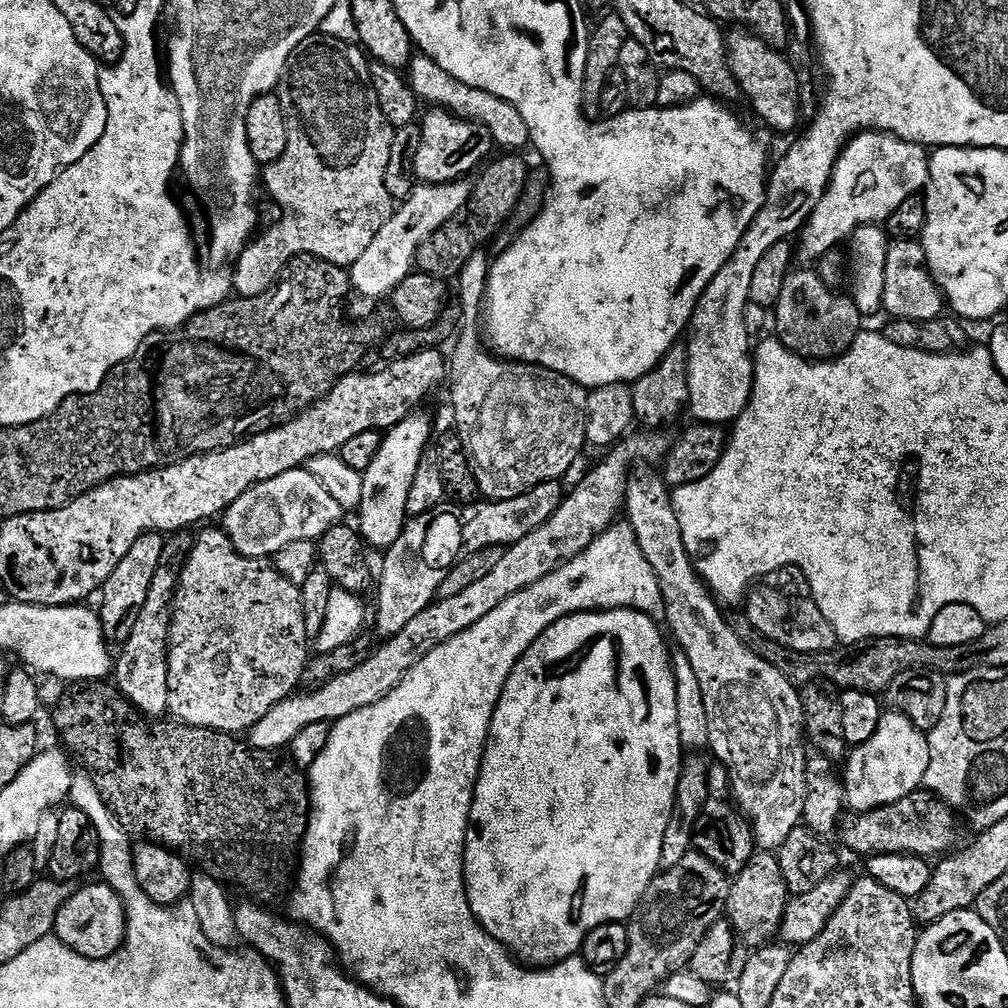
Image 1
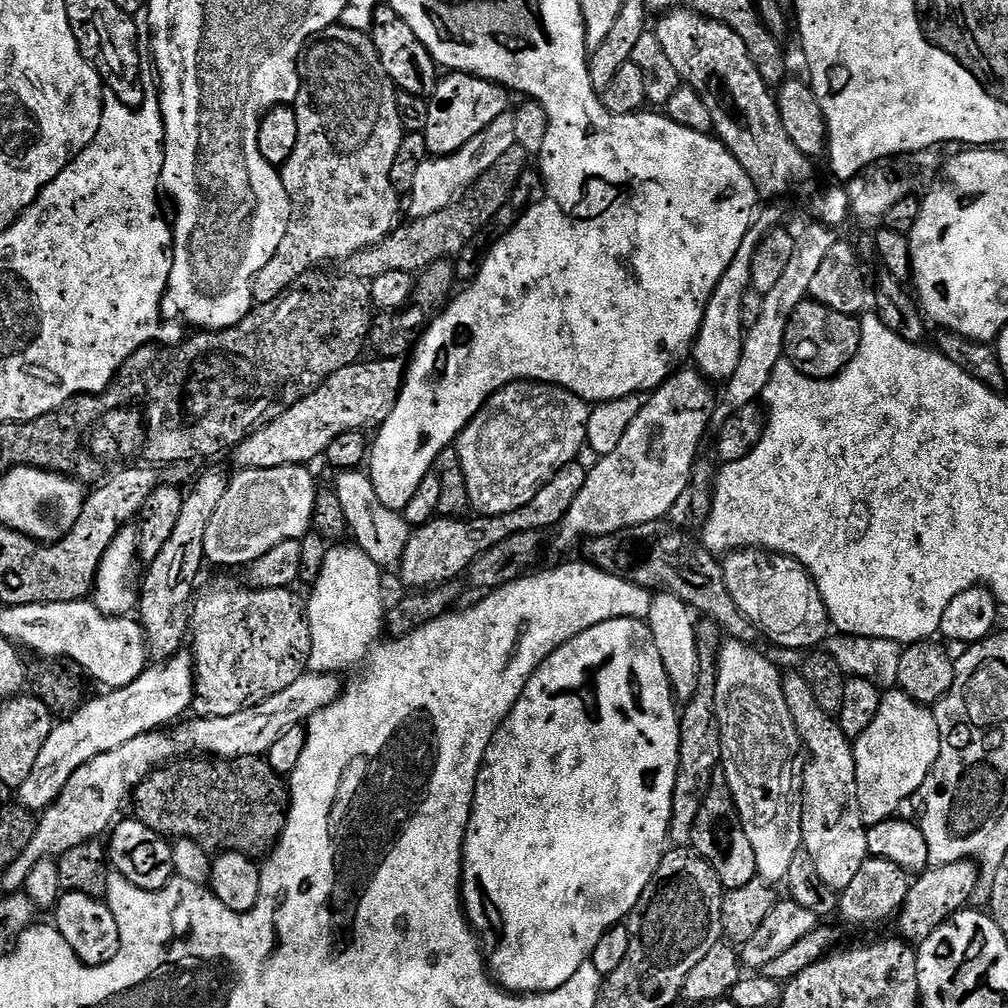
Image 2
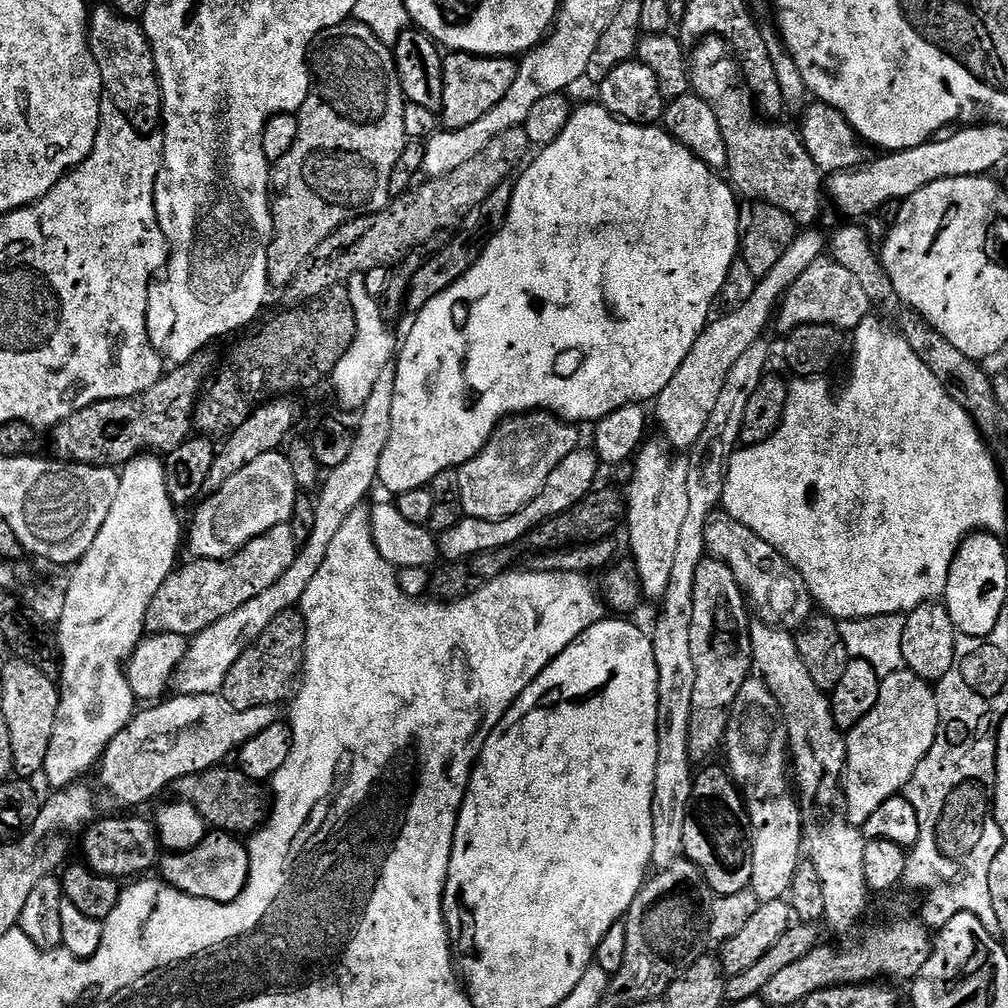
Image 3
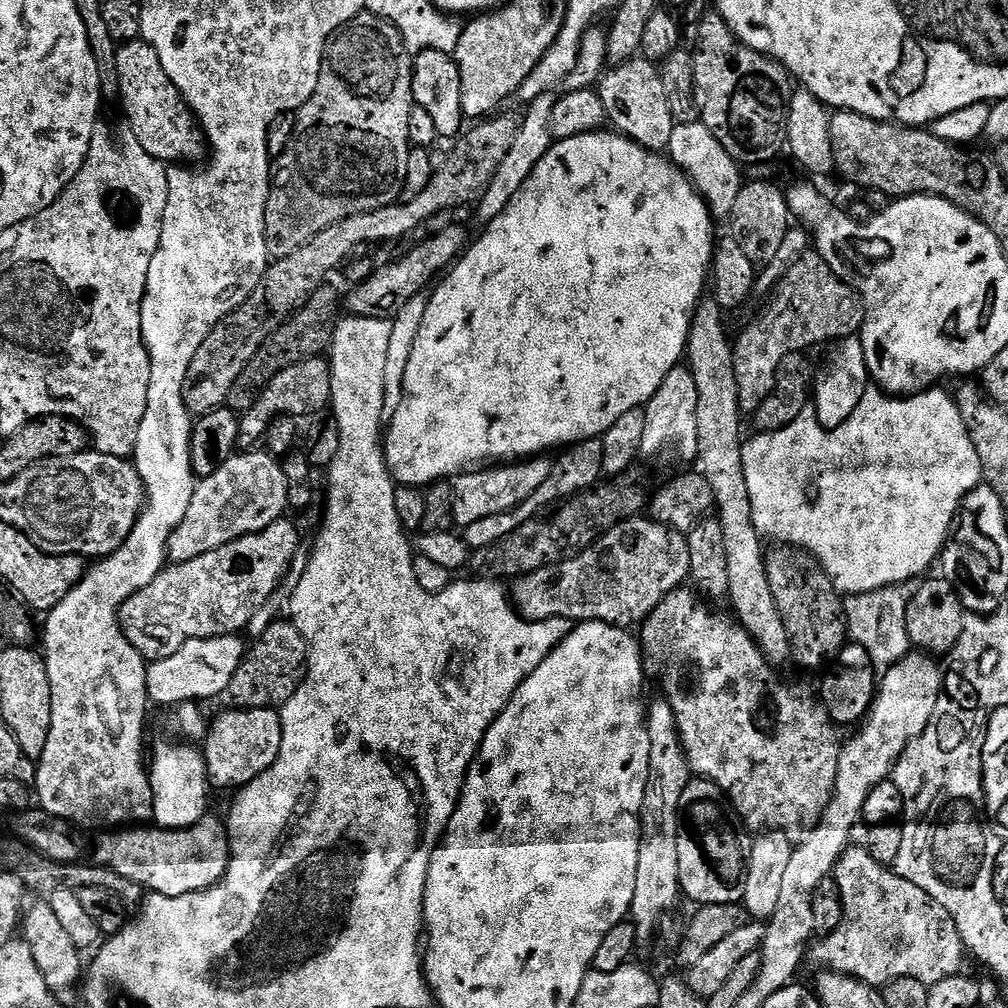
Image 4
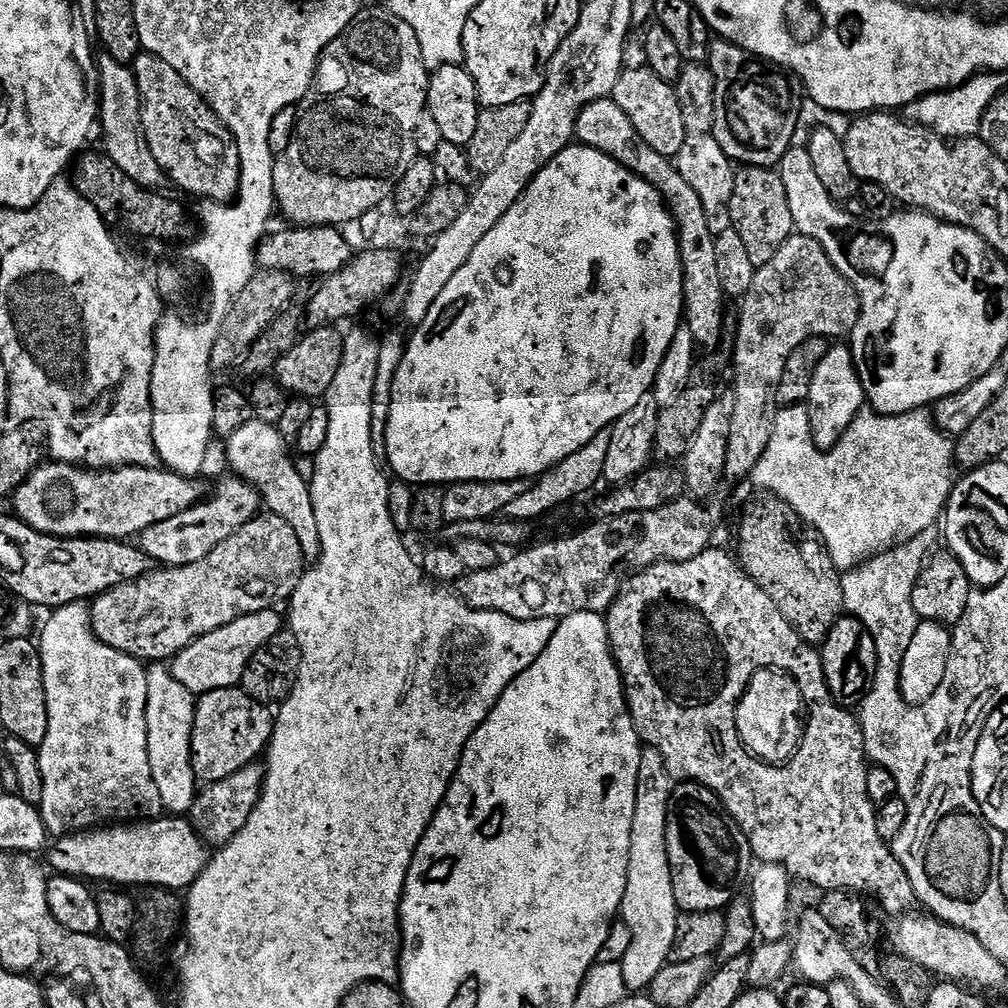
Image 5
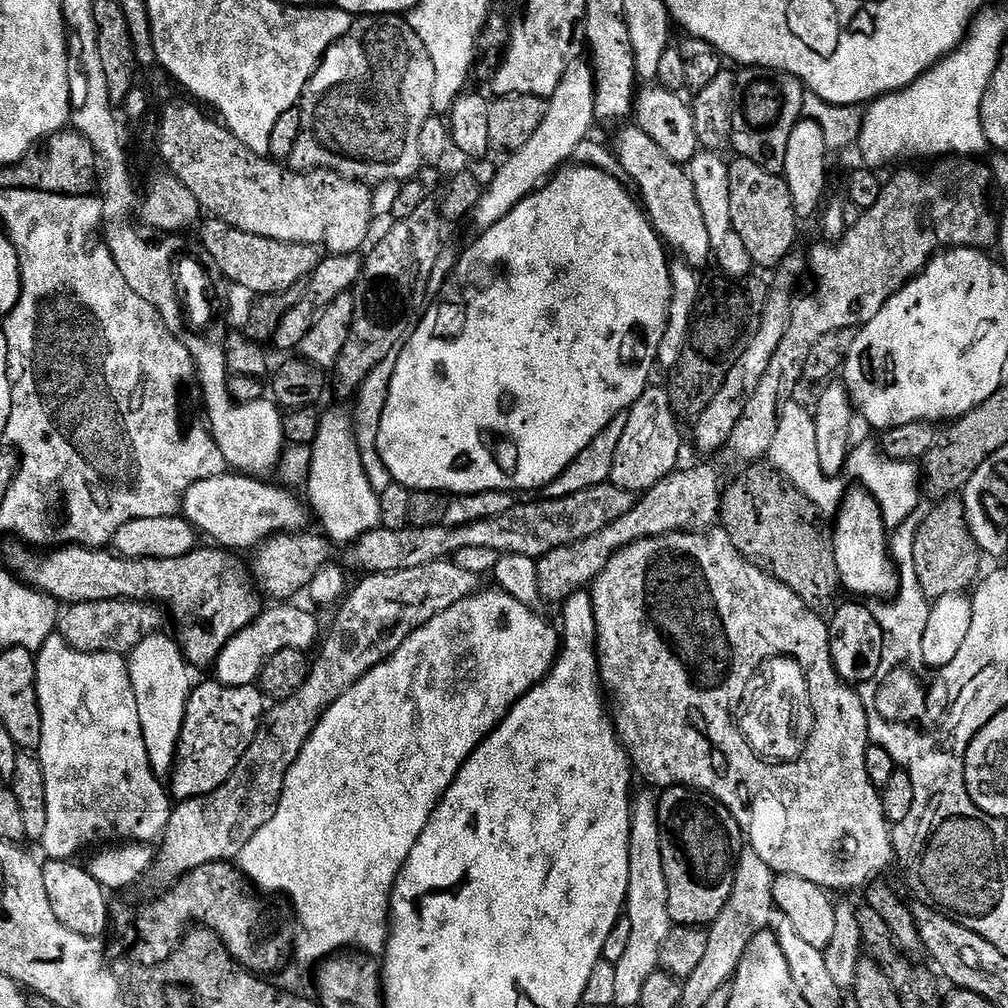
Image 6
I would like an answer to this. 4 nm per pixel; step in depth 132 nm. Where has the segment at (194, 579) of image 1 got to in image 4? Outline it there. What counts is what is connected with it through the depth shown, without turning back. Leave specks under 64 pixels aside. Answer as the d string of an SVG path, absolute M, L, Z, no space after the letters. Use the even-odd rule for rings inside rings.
M280 618L260 636L255 637L253 644L256 645L247 649L244 661L238 666L227 695L232 696L231 703L238 708L279 710L300 689L300 684L308 673L308 643L295 624Z

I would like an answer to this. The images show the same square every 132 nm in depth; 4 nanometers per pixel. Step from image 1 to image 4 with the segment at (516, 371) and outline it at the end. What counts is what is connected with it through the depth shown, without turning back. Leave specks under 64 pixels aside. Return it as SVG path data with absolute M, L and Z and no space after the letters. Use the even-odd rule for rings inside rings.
M541 454L515 462L504 462L499 466L468 470L457 475L451 481L455 527L466 529L481 518L491 518L493 514L514 510L514 506L526 502L526 498L530 498L530 494L534 494L534 490L538 490L538 486L542 486L546 478L550 478L553 461L548 459L547 455Z

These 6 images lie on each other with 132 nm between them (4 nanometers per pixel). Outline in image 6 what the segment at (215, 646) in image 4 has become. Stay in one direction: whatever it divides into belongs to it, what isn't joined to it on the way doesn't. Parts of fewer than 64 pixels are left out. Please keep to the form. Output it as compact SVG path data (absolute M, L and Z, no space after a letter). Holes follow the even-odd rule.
M280 602L276 608L265 607L253 624L246 626L222 650L220 657L214 665L215 679L221 684L232 686L255 685L260 679L260 672L266 666L266 662L278 650L298 648L308 650L308 647L316 640L320 632L320 624L312 612L304 608L295 608L295 603Z

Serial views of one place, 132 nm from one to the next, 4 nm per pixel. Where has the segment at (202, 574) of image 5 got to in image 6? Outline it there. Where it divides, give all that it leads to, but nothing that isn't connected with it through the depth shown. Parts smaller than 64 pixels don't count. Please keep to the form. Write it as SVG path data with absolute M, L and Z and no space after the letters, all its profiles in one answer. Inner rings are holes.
M308 531L285 532L271 536L255 549L256 557L250 560L255 583L265 593L268 591L273 596L273 601L288 602L296 598L292 596L298 595L300 591L303 593L308 590L314 576L333 559L333 545L323 535L315 536ZM99 600L82 602L63 609L58 621L58 634L79 652L131 653L138 642L157 635L164 624L166 612L161 605L146 600Z

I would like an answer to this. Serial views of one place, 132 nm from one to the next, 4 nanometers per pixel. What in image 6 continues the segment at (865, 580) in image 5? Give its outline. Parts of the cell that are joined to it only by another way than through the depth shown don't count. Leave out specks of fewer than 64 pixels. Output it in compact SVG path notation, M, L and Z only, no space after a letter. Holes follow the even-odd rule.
M921 502L910 514L910 518L906 518L906 522L902 522L891 533L890 553L900 578L900 586L894 598L887 602L877 603L874 608L876 621L880 623L884 631L884 645L892 648L892 652L896 652L896 656L900 656L900 660L904 660L904 656L916 656L916 652L922 652L922 648L916 648L916 644L922 644L927 616L932 608L932 604L918 582L918 570L914 570L914 538L918 538L918 530L931 509L931 503Z

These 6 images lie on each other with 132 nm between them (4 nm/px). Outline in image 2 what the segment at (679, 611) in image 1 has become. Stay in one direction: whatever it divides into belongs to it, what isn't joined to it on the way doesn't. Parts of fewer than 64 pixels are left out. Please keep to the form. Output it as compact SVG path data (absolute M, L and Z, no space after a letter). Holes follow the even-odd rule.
M725 639L716 657L716 713L722 730L722 771L728 779L746 838L754 846L754 862L759 879L769 882L787 881L790 862L802 850L802 798L804 797L804 765L806 753L800 735L790 718L782 672L751 644Z

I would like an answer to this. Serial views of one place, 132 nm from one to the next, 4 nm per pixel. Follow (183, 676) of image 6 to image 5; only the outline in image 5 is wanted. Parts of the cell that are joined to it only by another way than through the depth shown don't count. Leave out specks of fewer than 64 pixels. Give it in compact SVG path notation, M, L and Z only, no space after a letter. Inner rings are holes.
M156 662L147 669L146 678L146 734L150 774L154 774L154 786L158 786L158 798L162 798L164 812L188 814L198 795L198 781L192 765L192 731L196 717L197 697L178 678L171 667Z

